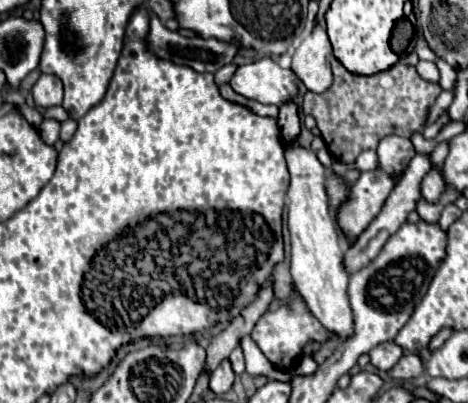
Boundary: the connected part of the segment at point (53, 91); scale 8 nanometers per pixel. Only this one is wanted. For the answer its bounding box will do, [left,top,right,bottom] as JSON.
[32,75,62,107]

